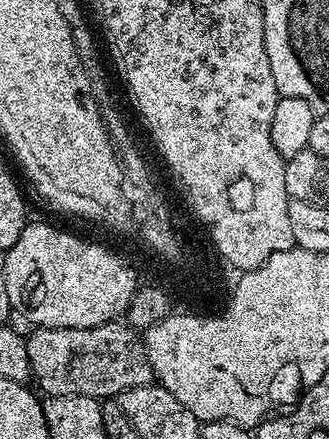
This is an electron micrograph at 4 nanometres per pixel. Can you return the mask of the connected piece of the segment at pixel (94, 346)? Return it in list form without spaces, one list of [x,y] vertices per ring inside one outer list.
[[[115,320],[92,329],[35,327],[30,333],[26,347],[31,377],[47,397],[84,395],[108,400],[128,388],[149,386],[155,379],[143,339],[127,323]]]

